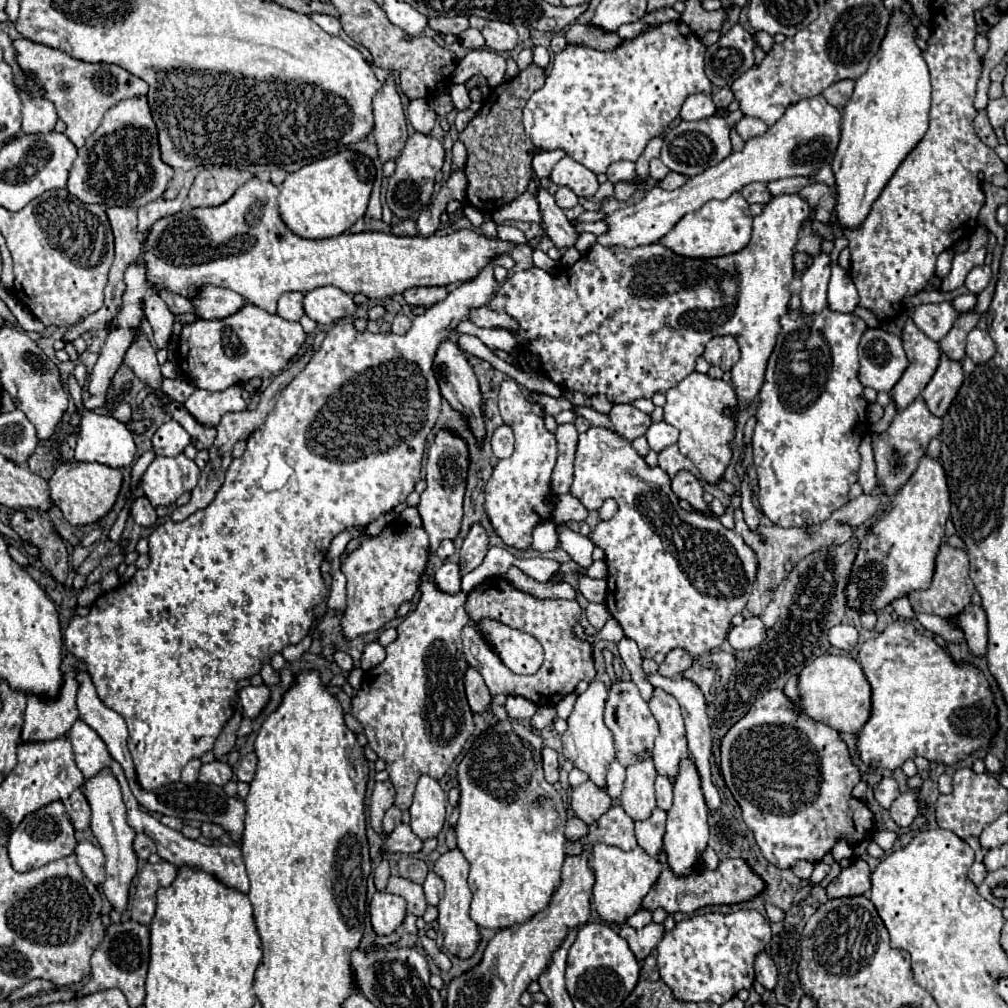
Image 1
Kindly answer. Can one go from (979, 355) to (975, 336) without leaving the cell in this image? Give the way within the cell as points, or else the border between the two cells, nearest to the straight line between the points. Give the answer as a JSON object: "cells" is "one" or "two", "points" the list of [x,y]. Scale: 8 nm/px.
{"cells":"one","points":[[984,353]]}

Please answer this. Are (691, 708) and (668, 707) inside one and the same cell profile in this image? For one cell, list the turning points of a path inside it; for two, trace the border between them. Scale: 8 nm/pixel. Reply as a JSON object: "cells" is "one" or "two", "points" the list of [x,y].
{"cells":"two","points":[[655,688],[663,689],[666,693],[674,696],[680,704],[685,723],[689,758]]}

